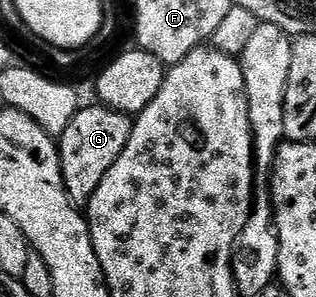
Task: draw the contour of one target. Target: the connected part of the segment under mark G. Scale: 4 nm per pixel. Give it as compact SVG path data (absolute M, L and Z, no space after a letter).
M105 105L93 106L83 106L78 110L57 140L64 185L71 199L79 205L85 205L92 193L96 193L96 185L100 185L100 181L104 181L104 173L116 165L116 157L124 153L124 145L128 145L128 137L134 128L131 116L126 112L113 111Z

